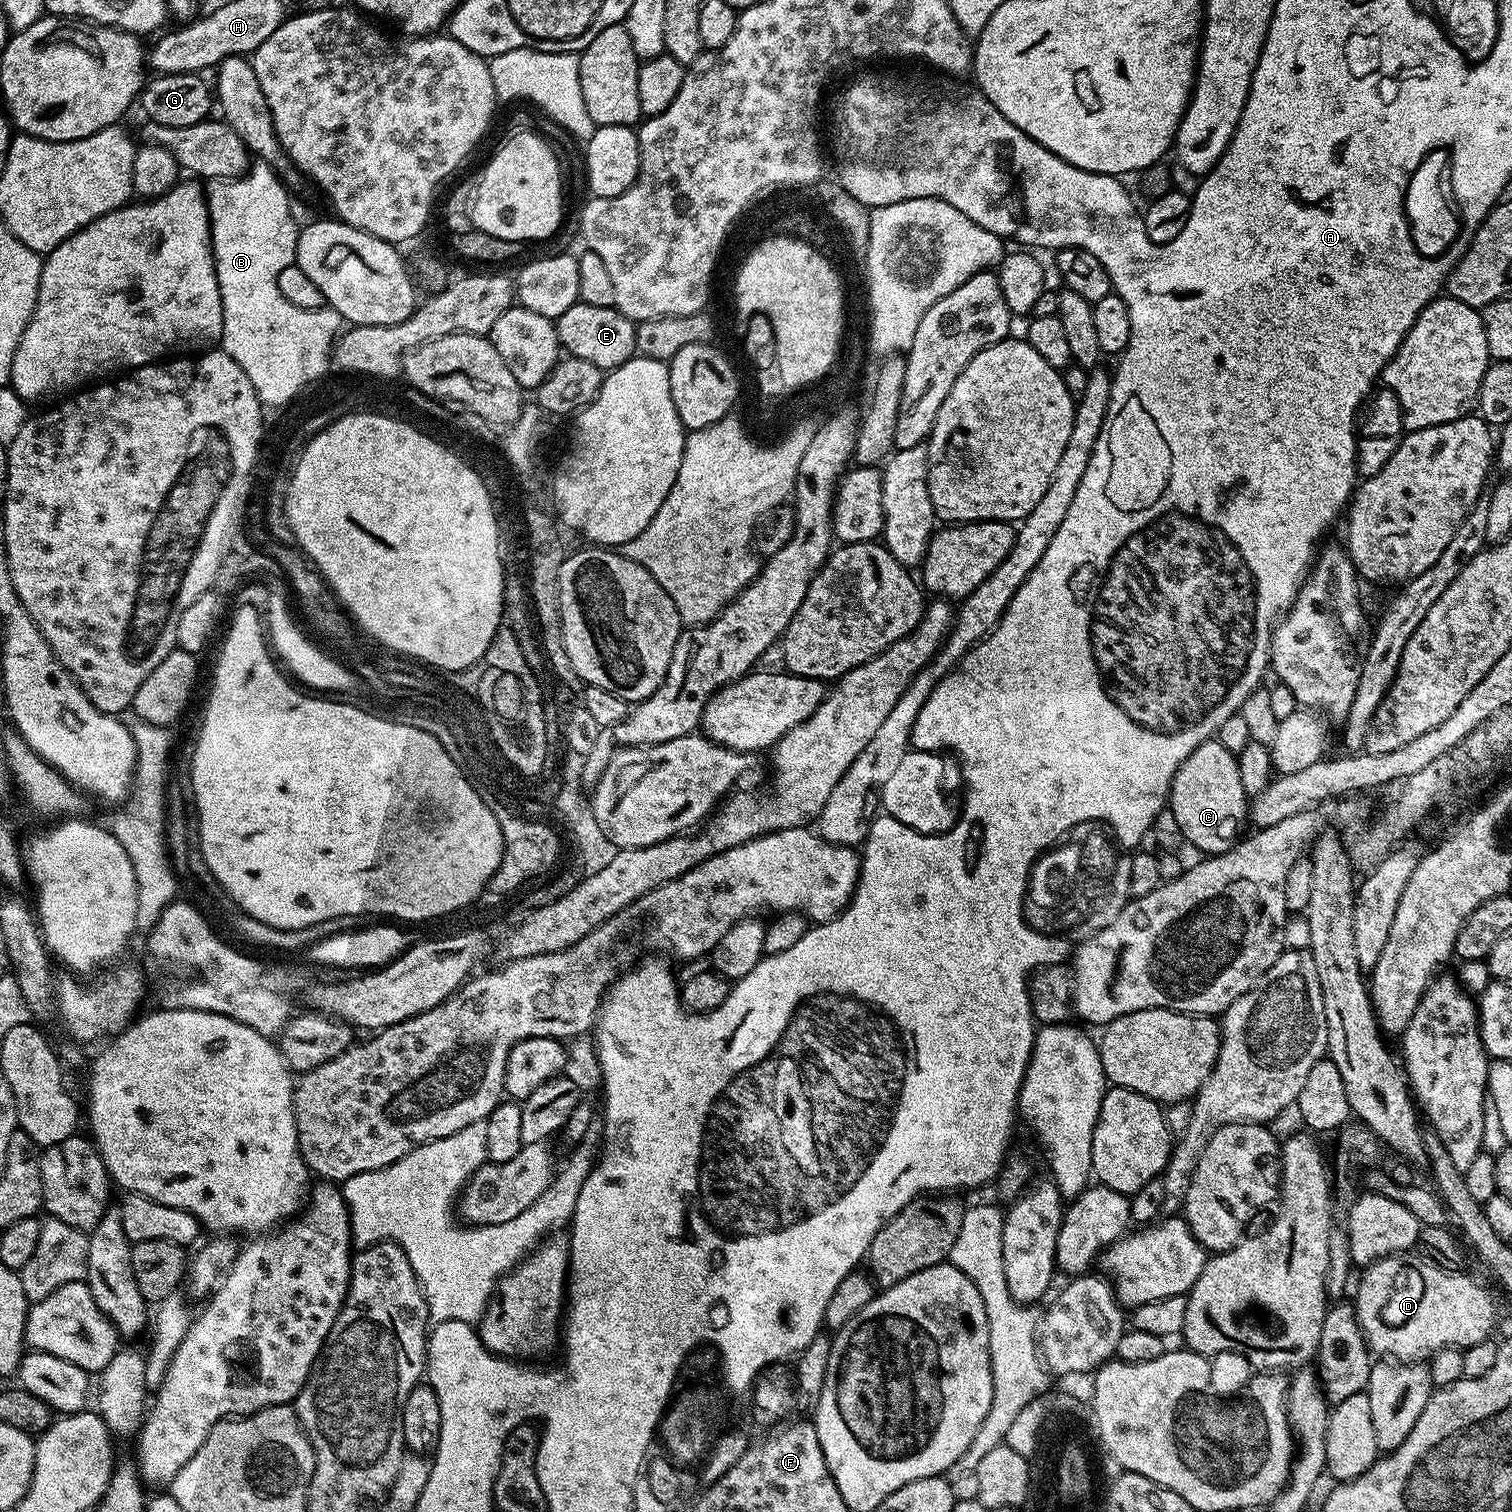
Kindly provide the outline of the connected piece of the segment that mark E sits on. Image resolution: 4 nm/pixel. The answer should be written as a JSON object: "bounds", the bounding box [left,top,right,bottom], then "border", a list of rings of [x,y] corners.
{"bounds":[555,302,636,370],"border":[[[577,302],[566,310],[566,314],[555,317],[556,333],[560,347],[567,355],[586,358],[594,366],[611,370],[625,364],[636,352],[636,324],[627,320],[622,313],[606,306],[590,306]]]}

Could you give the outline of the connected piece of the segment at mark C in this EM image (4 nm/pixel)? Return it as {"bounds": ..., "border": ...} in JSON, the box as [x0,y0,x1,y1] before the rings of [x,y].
{"bounds":[1167,739,1250,857],"border":[[[1218,739],[1207,740],[1174,774],[1172,785],[1168,791],[1167,811],[1172,811],[1172,820],[1176,823],[1176,828],[1197,848],[1204,852],[1205,857],[1221,856],[1223,852],[1230,851],[1233,846],[1241,839],[1245,831],[1244,823],[1247,825],[1250,820],[1250,797],[1242,790],[1242,778],[1238,775],[1240,761]]]}

